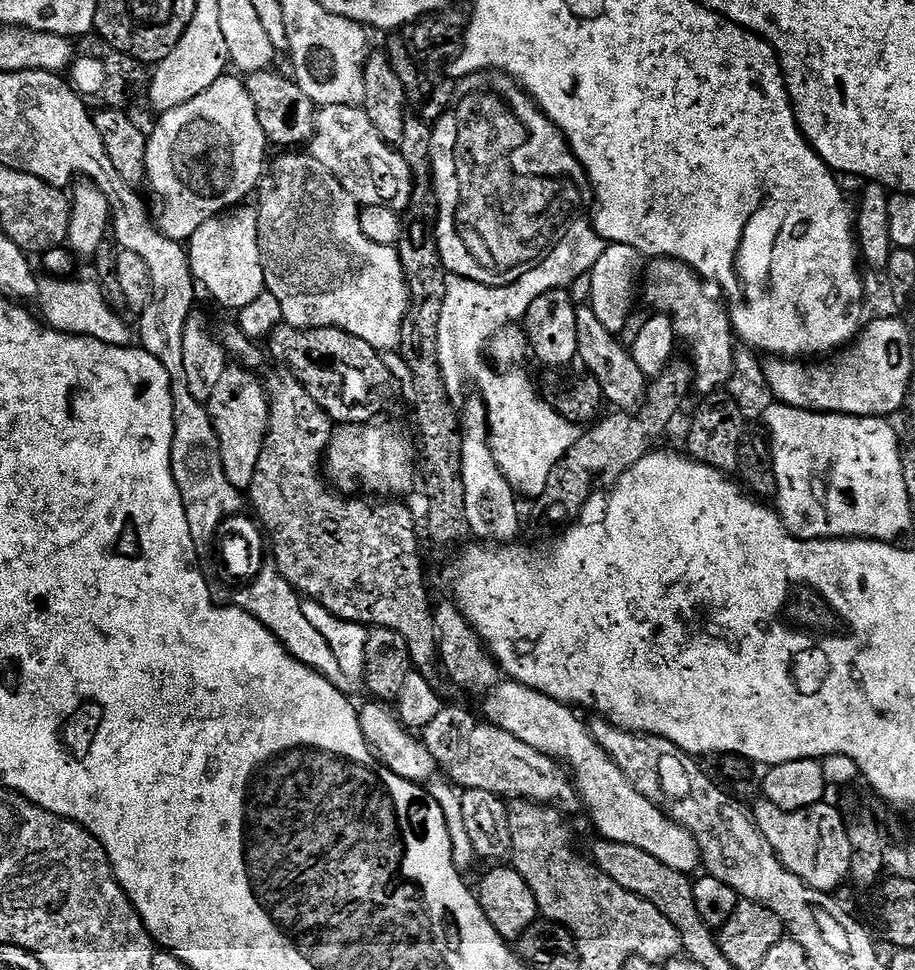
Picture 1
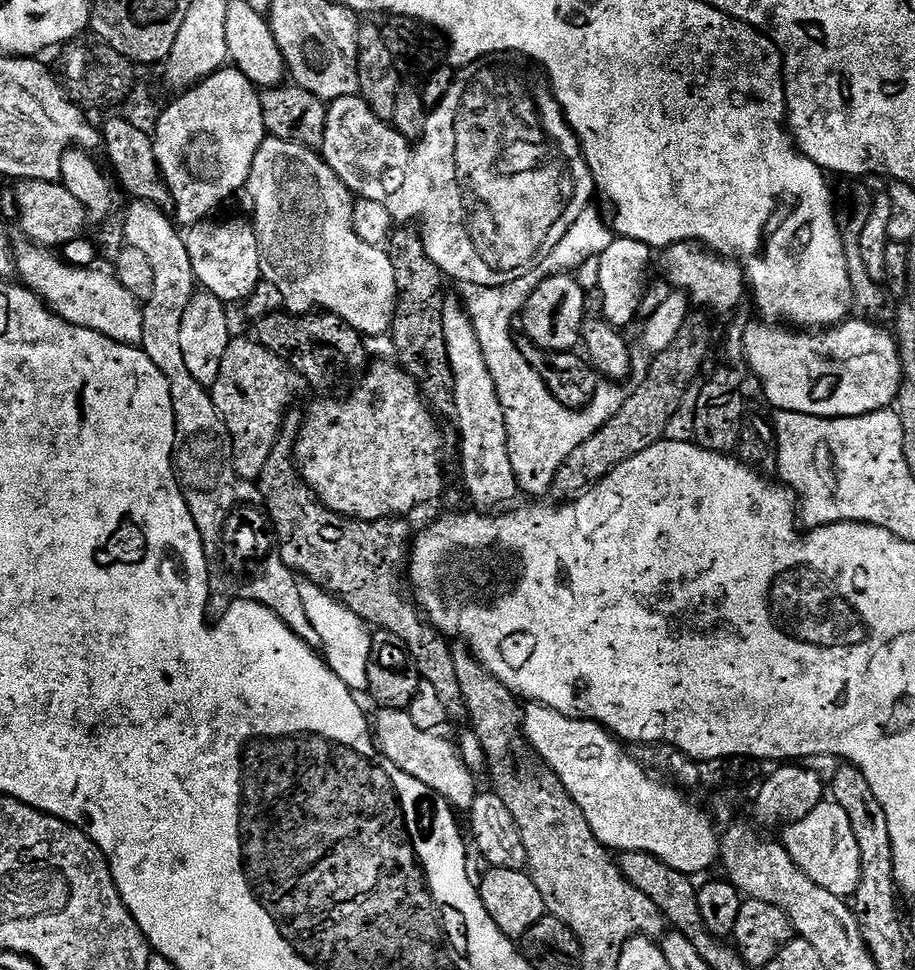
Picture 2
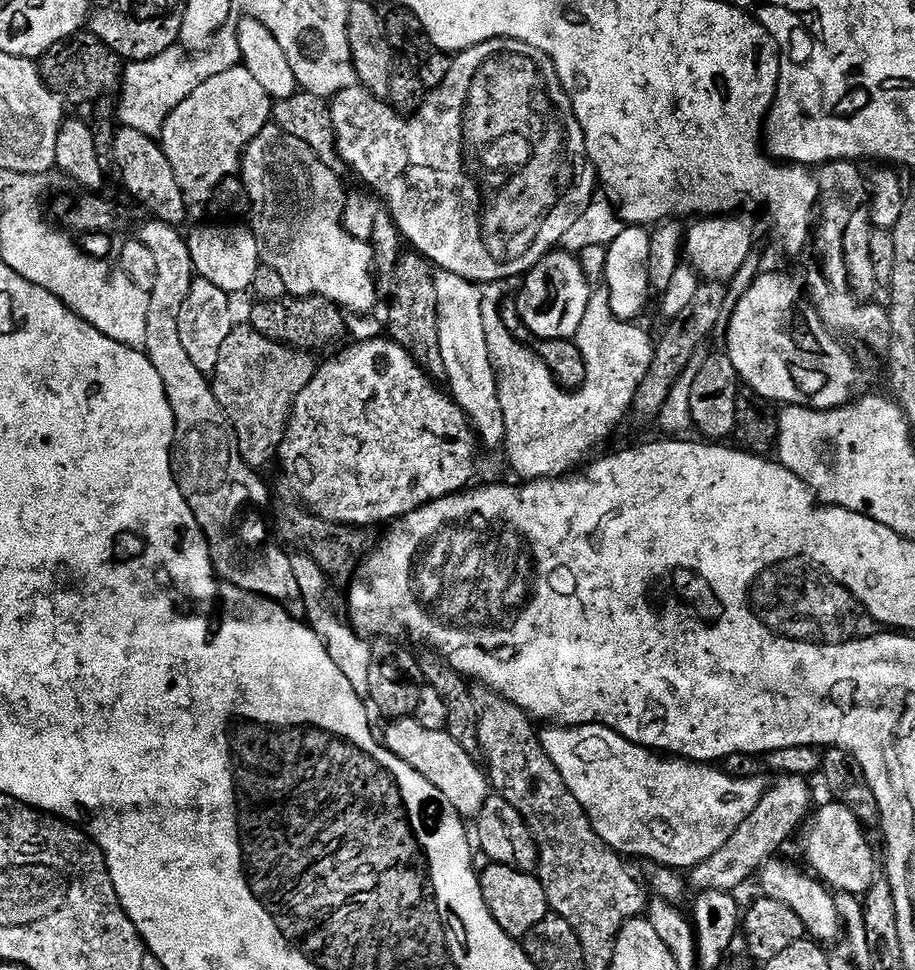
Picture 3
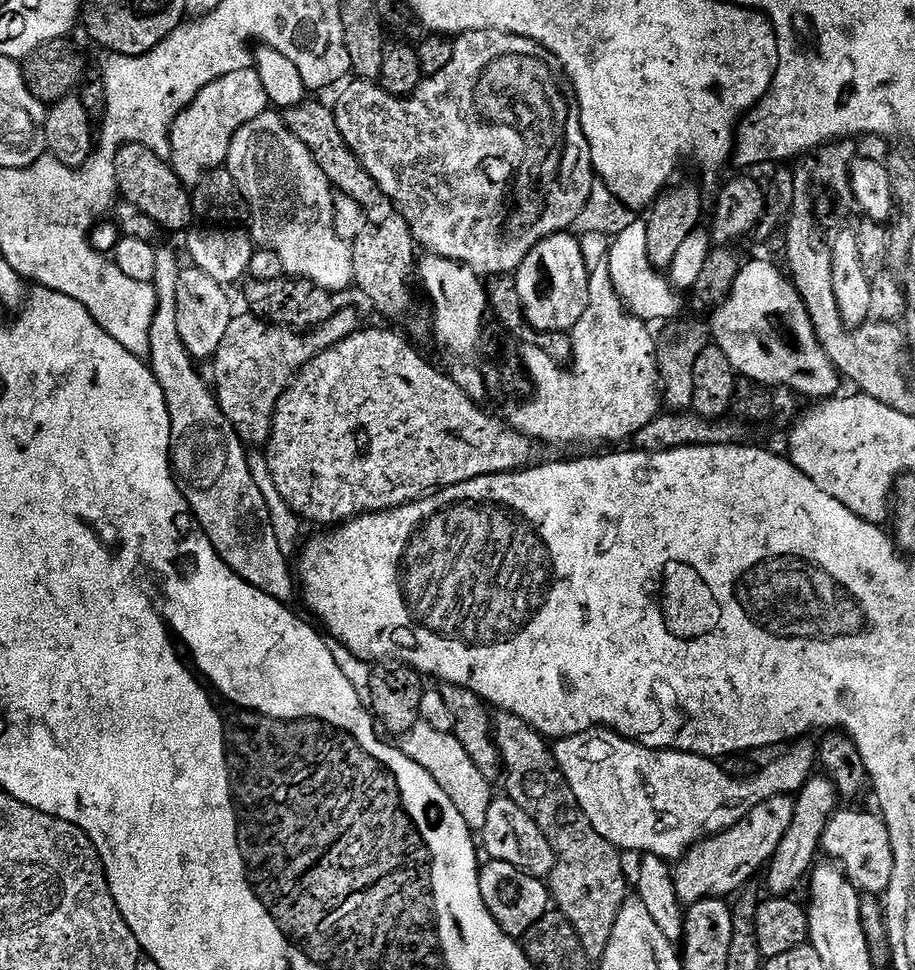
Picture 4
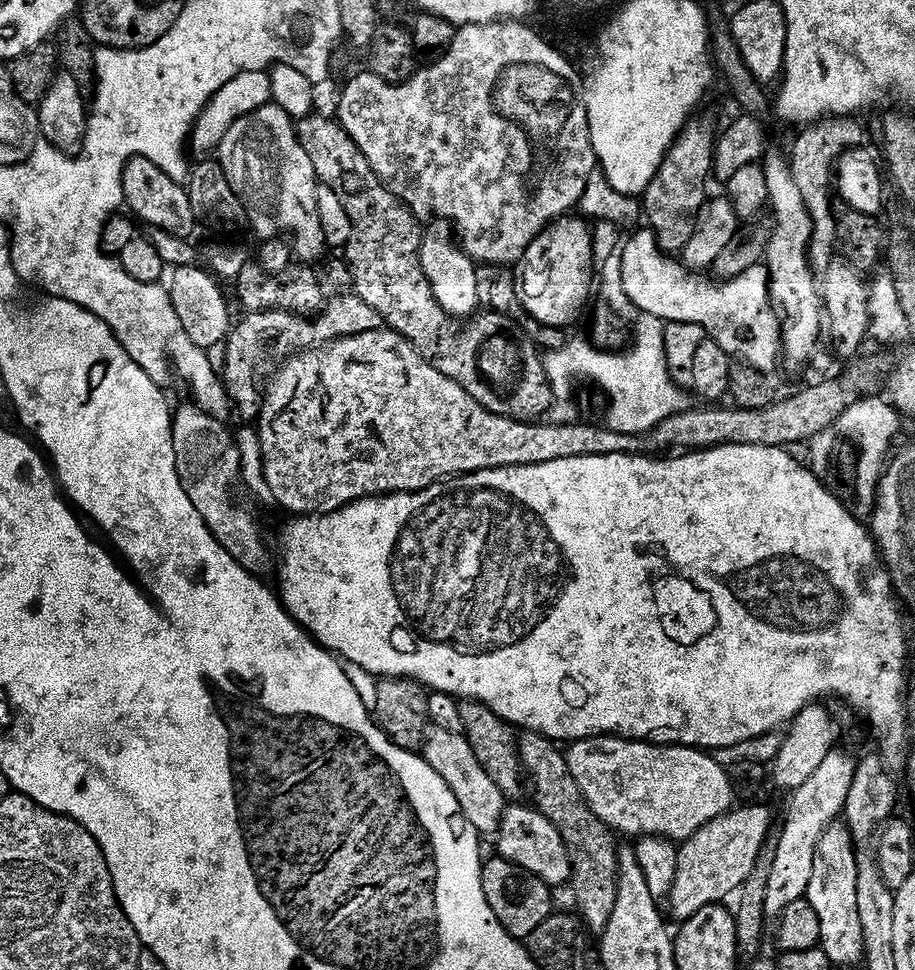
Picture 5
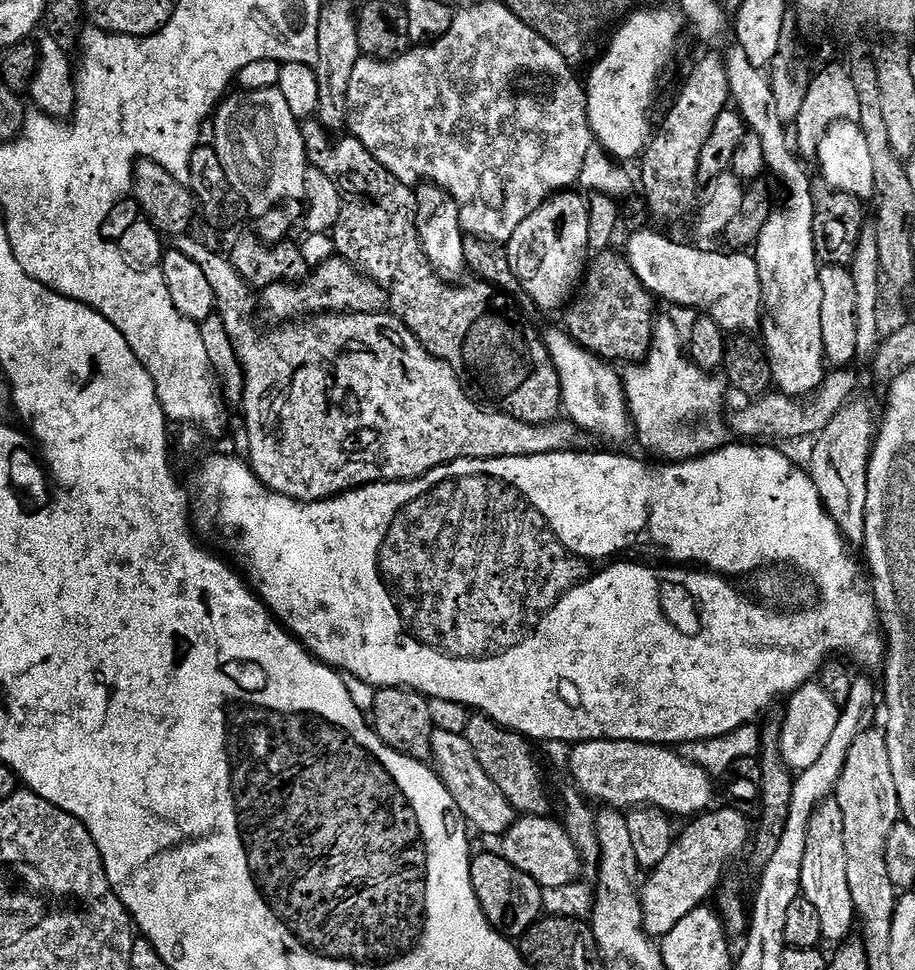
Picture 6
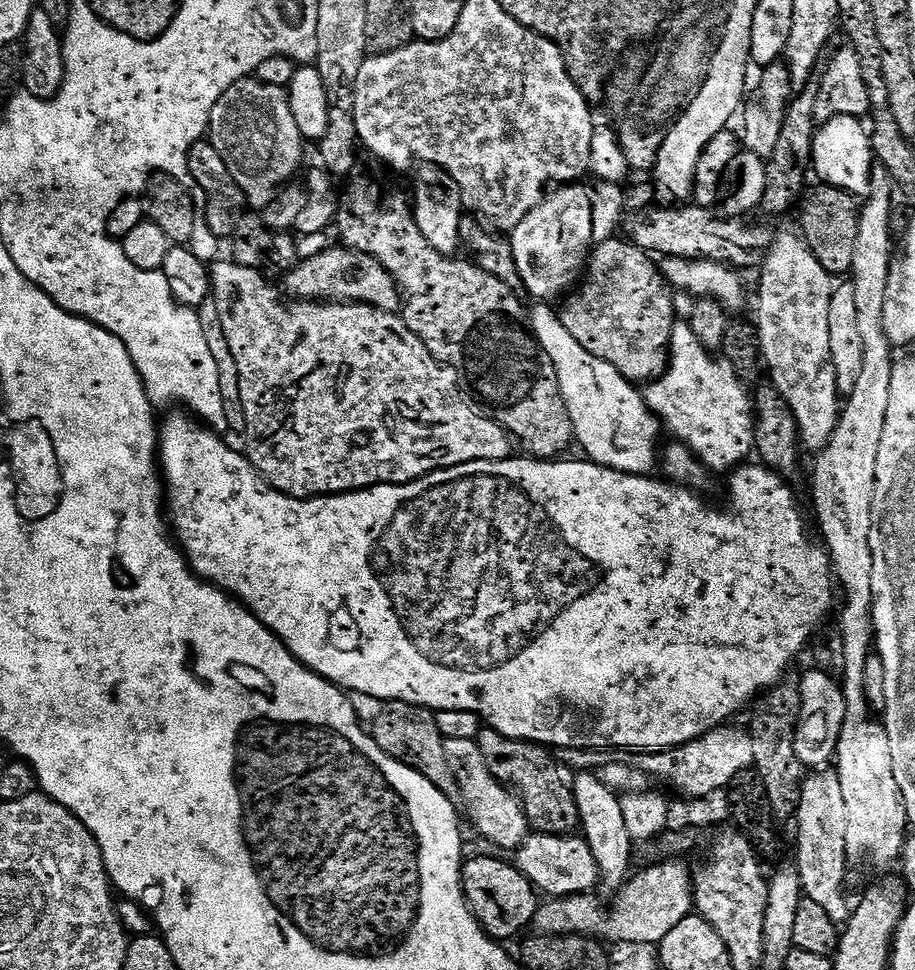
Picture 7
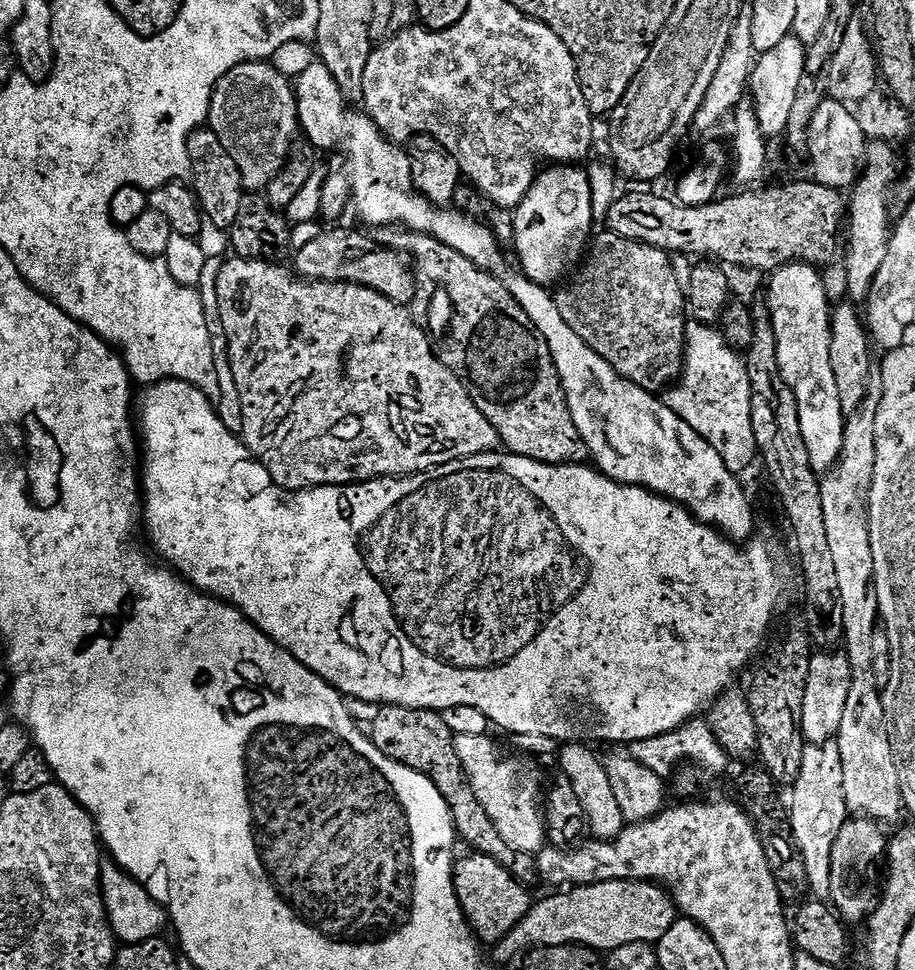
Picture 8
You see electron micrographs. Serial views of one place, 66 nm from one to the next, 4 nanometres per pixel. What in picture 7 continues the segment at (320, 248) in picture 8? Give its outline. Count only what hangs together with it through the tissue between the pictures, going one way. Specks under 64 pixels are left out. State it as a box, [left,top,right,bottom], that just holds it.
[283,246,401,312]

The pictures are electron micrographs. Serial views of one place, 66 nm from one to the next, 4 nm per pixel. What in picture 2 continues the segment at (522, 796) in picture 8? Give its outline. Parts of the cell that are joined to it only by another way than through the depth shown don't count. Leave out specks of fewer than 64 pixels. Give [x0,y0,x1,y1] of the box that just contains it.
[374,708,478,811]

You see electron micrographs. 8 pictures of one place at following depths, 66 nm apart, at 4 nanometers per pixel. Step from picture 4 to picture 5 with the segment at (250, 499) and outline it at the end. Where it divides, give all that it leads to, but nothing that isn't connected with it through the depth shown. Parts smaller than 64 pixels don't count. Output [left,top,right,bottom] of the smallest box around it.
[172,402,268,574]

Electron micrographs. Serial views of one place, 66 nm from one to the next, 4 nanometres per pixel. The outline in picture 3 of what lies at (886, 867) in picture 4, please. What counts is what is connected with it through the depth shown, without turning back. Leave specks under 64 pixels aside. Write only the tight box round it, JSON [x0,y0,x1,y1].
[804,801,878,896]

